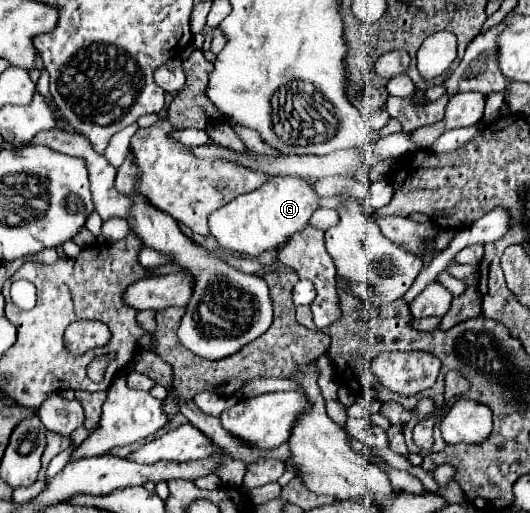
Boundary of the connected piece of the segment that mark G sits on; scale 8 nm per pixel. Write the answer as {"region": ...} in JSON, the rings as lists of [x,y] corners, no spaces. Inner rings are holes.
{"region":[[[276,175],[270,177],[256,191],[244,193],[232,199],[222,209],[216,209],[216,213],[212,213],[212,217],[208,219],[210,233],[222,249],[256,257],[266,249],[276,249],[294,233],[304,229],[316,209],[318,209],[318,193],[312,183],[308,183],[302,177]]]}

